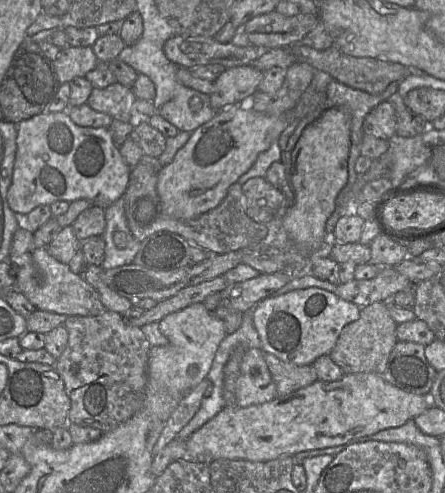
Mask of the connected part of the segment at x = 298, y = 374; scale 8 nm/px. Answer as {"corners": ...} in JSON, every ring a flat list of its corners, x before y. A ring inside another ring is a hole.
{"corners":[[264,352,267,367,276,385,278,396,288,395,318,380,312,365,295,365]]}

